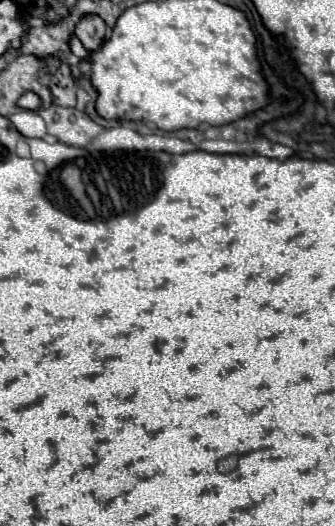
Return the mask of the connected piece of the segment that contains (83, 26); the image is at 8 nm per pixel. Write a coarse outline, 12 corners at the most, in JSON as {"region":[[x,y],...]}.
{"region":[[90,16],[74,34],[88,52],[102,46],[106,24]]}

